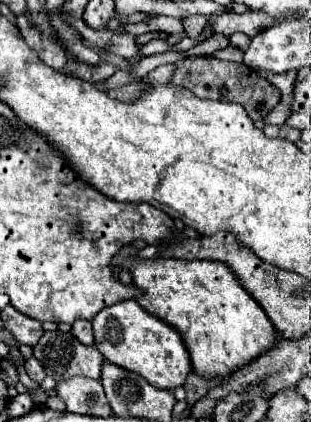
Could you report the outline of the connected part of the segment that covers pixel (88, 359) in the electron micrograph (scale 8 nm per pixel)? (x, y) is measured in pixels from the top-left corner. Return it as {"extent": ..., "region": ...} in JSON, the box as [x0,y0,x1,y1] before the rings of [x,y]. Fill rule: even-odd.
{"extent":[34,331,104,381],"region":[[[48,331],[34,347],[34,357],[42,363],[48,377],[62,381],[76,375],[100,379],[104,363],[102,353],[92,345],[86,347],[72,333]]]}

